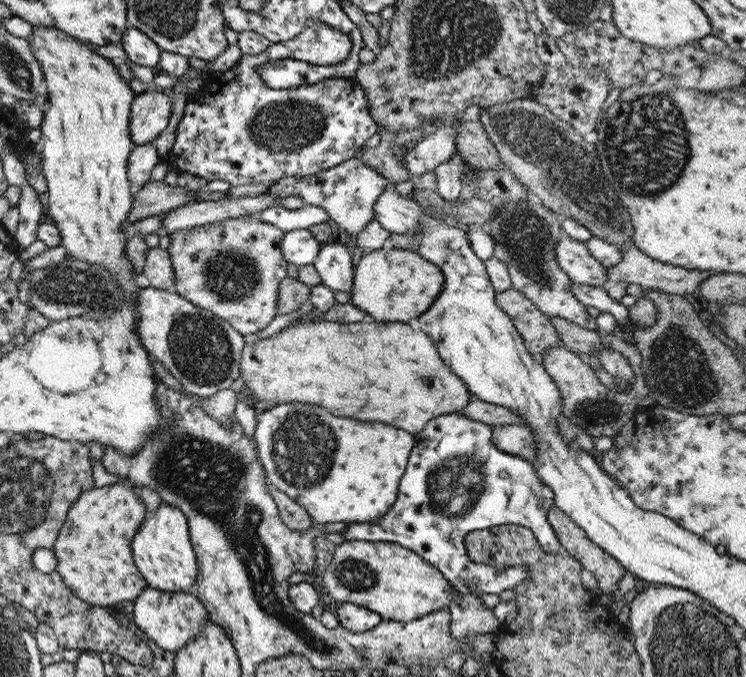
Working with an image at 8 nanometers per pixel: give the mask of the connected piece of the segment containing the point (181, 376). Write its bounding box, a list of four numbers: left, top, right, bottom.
[133,285,247,397]

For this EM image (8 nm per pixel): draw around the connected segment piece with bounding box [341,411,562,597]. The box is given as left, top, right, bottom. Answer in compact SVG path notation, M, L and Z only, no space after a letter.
M459 411L455 413L449 413L439 415L429 419L429 422L425 423L423 430L414 436L415 442L413 442L413 450L411 450L411 456L409 456L409 462L405 466L405 474L401 476L401 482L399 482L399 492L397 492L397 500L395 504L389 508L389 512L382 517L379 523L351 523L347 524L347 528L344 533L345 541L365 541L365 542L393 542L410 552L413 552L418 558L421 558L425 563L435 566L439 570L440 574L445 578L446 582L457 592L457 594L474 594L475 596L481 596L481 593L485 594L499 594L501 591L507 589L513 589L518 586L526 578L529 568L519 567L517 569L505 568L498 570L497 565L494 568L488 568L484 565L471 562L465 552L464 541L466 537L473 533L474 530L487 529L490 527L497 527L500 525L516 525L528 529L533 537L536 538L536 542L541 546L541 549L548 554L562 552L557 537L554 536L551 526L547 523L546 513L552 506L553 492L550 488L547 488L545 484L535 474L533 466L529 461L523 458L517 457L517 455L510 455L500 451L491 438L491 425L487 425L483 422L477 422L473 419L465 418Z

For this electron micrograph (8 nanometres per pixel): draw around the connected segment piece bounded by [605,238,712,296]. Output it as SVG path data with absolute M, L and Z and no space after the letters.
M631 238L625 239L622 252L619 264L605 267L605 271L607 271L606 282L609 285L620 280L626 284L638 284L643 289L651 288L653 291L659 290L667 294L684 296L684 294L697 290L697 285L712 274L707 270L687 270L687 268L681 268L681 266L671 266L667 263L657 262L637 249Z

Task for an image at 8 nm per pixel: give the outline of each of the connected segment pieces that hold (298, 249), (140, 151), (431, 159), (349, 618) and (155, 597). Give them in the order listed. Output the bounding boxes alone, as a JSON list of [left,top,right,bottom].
[[280,228,320,267],[126,142,161,190],[399,125,455,176],[335,602,382,633],[132,586,207,653]]

